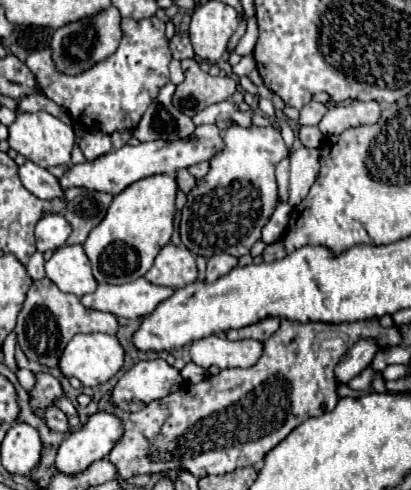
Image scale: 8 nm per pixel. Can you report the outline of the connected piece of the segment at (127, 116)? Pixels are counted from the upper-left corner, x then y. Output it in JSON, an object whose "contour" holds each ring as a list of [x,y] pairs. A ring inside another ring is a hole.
{"contour":[[[156,16],[146,20],[124,18],[122,34],[124,36],[120,40],[116,54],[112,54],[104,62],[98,62],[96,66],[78,76],[60,74],[50,58],[50,48],[36,50],[26,58],[26,64],[36,76],[40,90],[58,106],[66,108],[70,116],[84,124],[84,128],[88,130],[100,130],[106,134],[118,130],[134,130],[140,122],[140,116],[146,112],[148,104],[152,104],[160,88],[166,82],[170,82],[169,64],[172,56],[169,40],[164,36],[164,22]]]}

